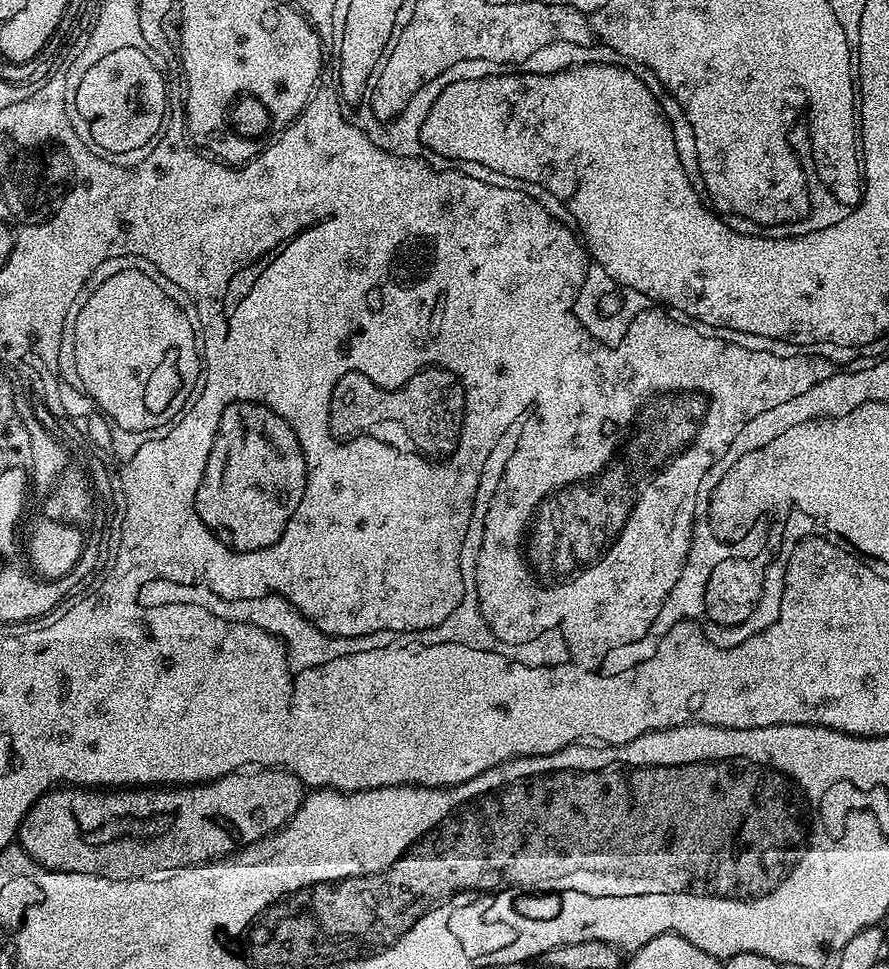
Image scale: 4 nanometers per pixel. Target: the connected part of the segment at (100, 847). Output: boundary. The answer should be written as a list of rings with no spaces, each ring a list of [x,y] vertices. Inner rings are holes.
[[[260,766],[255,770],[241,770],[231,772],[217,780],[210,780],[207,784],[190,784],[187,786],[149,786],[147,788],[126,788],[123,790],[93,790],[75,786],[57,786],[46,793],[26,814],[20,823],[18,843],[20,847],[40,863],[40,867],[48,868],[51,872],[73,872],[74,874],[94,874],[95,876],[109,876],[115,880],[131,880],[133,878],[148,878],[153,874],[168,874],[178,868],[191,868],[193,864],[207,864],[210,860],[228,858],[237,850],[263,840],[277,832],[285,822],[298,810],[306,795],[305,785],[293,772],[275,766]]]

